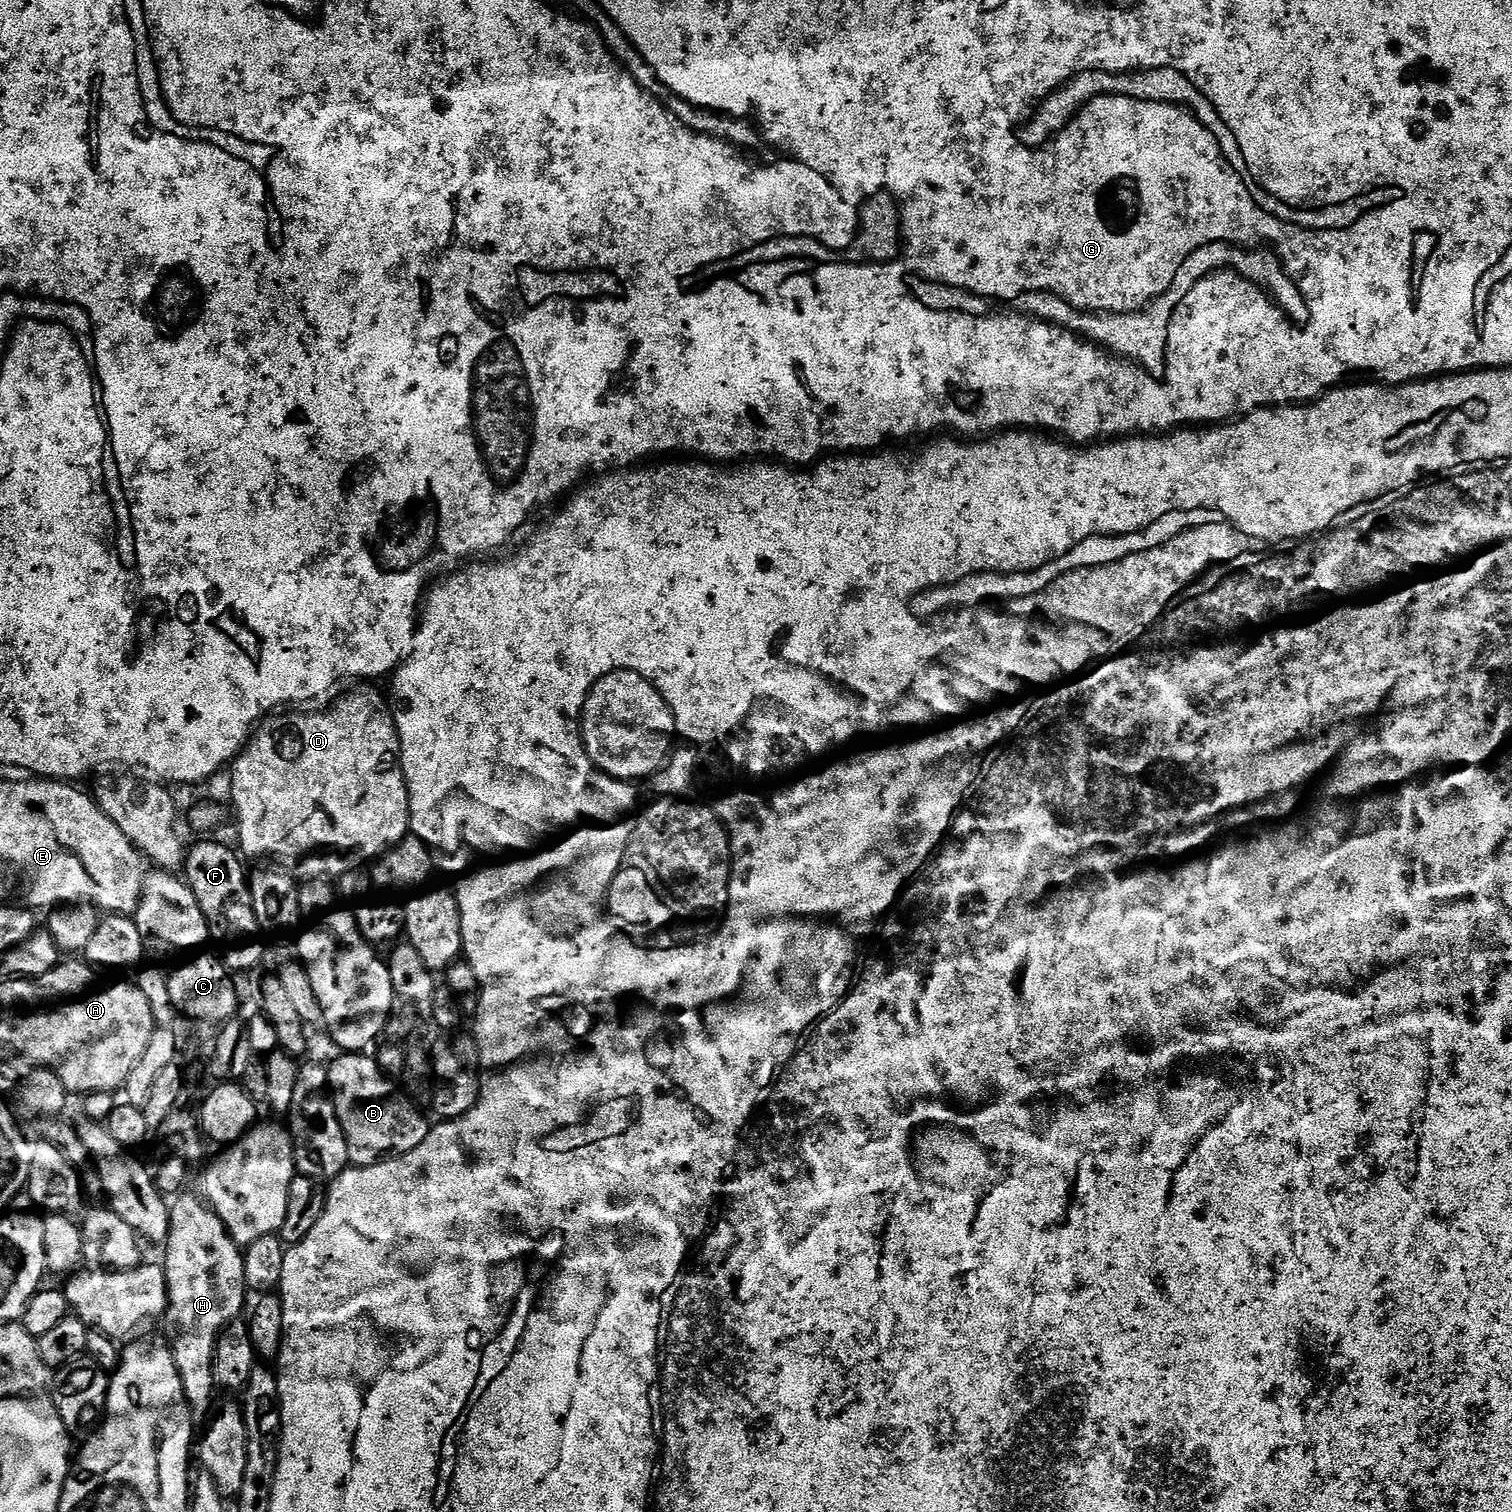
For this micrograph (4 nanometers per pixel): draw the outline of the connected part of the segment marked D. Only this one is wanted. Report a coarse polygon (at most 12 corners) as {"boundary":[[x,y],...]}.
{"boundary":[[389,701],[273,715],[231,761],[245,857],[409,835]]}

